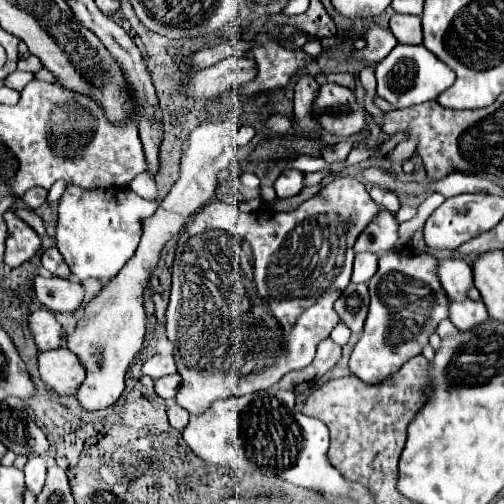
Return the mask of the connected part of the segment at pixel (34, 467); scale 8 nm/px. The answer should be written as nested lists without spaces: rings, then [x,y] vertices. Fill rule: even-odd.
[[[30,457],[26,467],[24,467],[24,475],[26,475],[26,489],[32,491],[34,495],[38,495],[44,487],[44,479],[46,479],[44,459],[42,457]]]

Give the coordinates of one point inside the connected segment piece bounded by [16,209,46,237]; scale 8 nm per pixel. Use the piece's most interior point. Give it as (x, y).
(28, 216)

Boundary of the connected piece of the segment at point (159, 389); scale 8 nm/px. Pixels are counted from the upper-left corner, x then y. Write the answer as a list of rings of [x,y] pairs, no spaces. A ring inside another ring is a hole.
[[[174,373],[174,375],[168,375],[168,377],[156,379],[154,389],[156,389],[156,393],[158,393],[162,399],[174,399],[174,397],[176,397],[176,391],[178,391],[178,387],[180,387],[180,383],[182,383],[180,375]]]

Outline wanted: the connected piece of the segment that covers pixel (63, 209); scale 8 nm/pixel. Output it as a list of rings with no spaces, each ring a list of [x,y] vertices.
[[[66,185],[58,201],[56,247],[78,279],[94,277],[108,281],[118,275],[128,259],[136,253],[142,237],[142,223],[144,219],[152,217],[156,209],[158,201],[142,199],[128,187],[80,189],[76,185]]]

